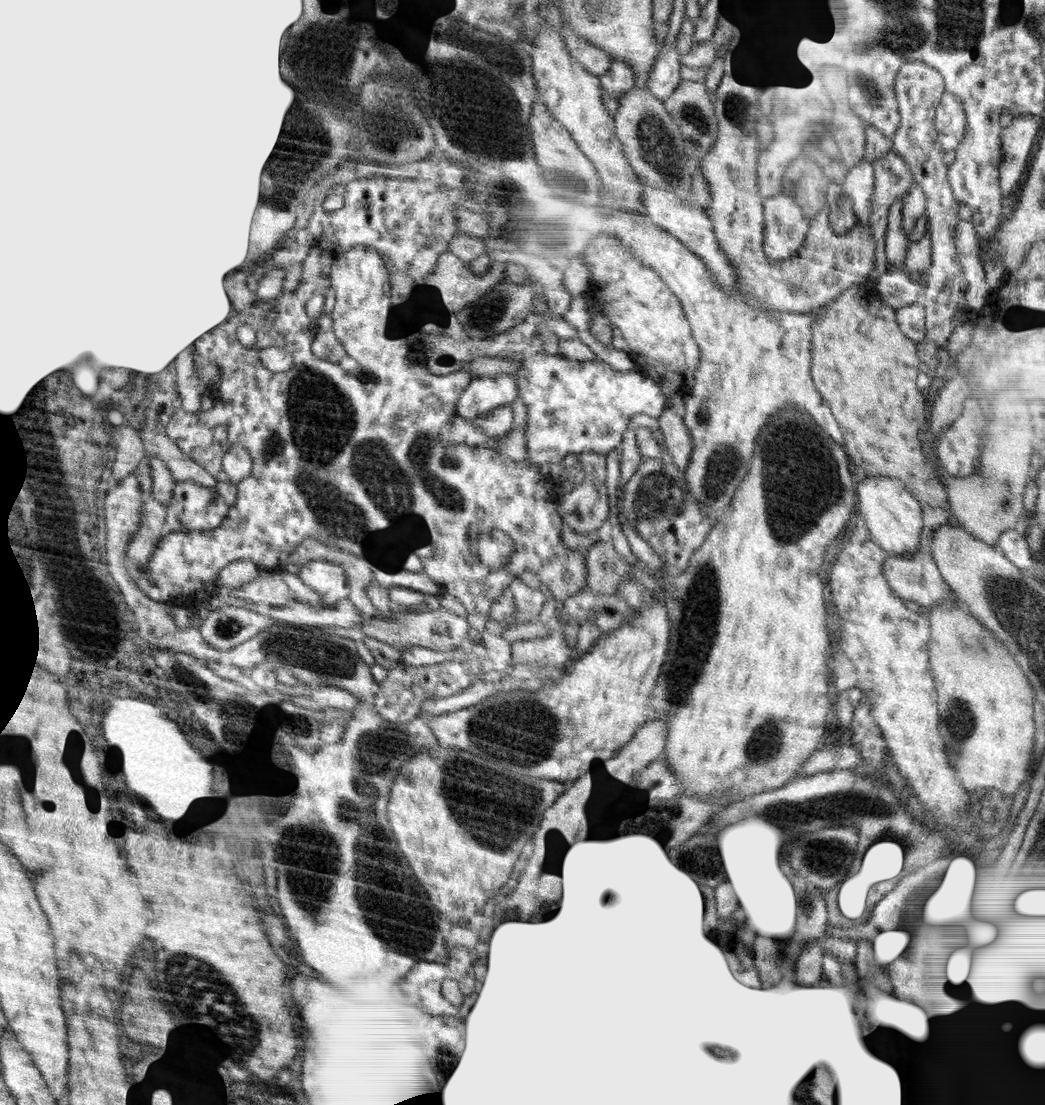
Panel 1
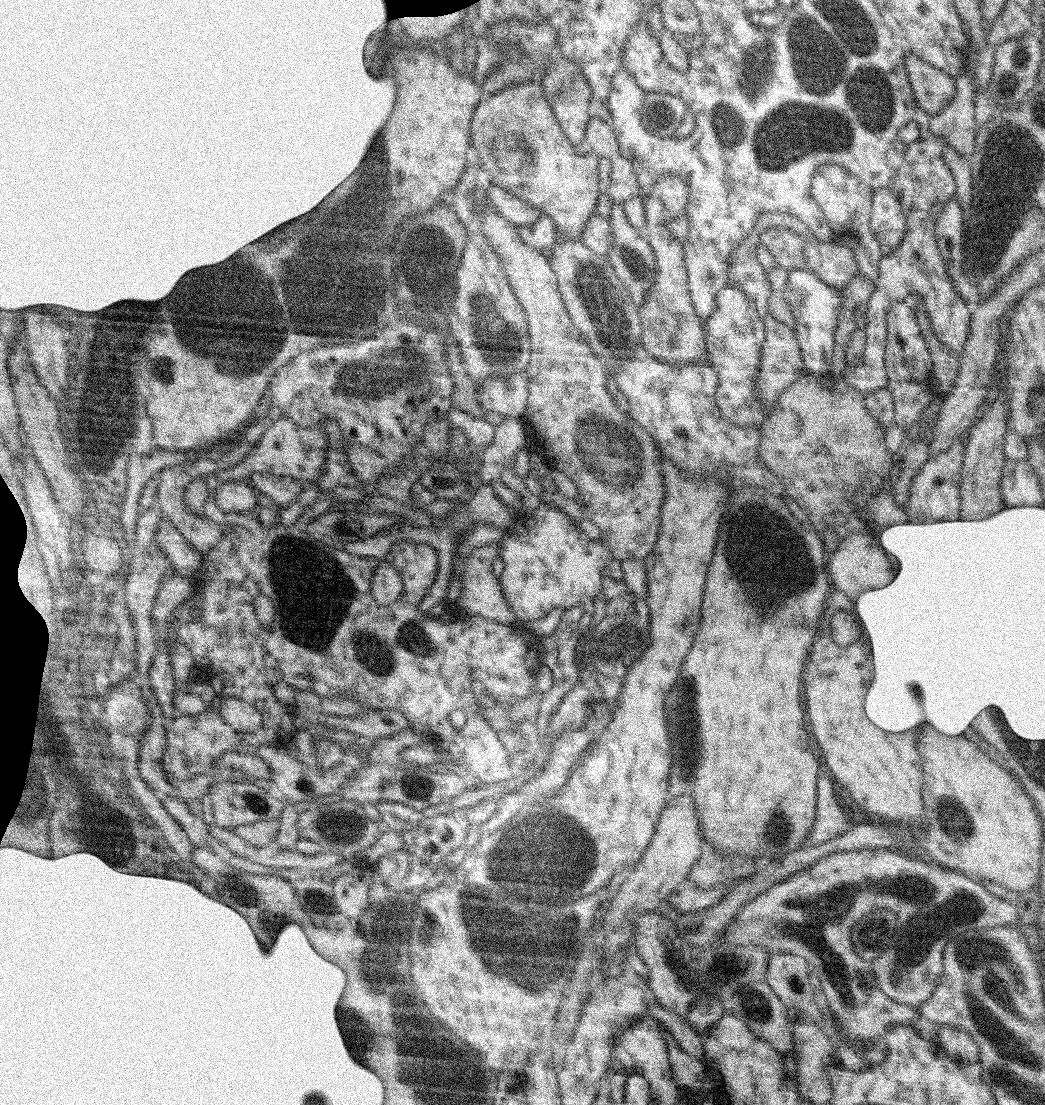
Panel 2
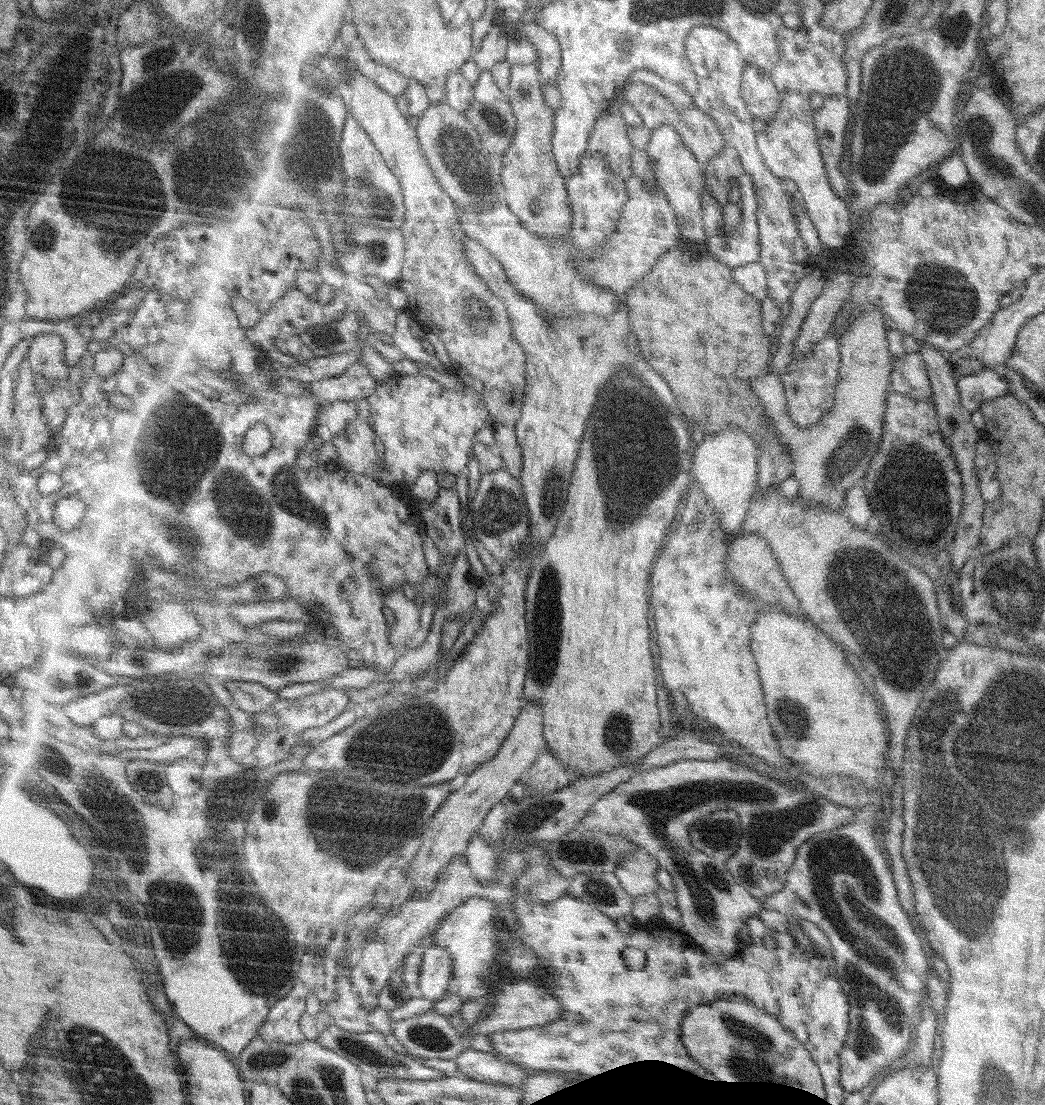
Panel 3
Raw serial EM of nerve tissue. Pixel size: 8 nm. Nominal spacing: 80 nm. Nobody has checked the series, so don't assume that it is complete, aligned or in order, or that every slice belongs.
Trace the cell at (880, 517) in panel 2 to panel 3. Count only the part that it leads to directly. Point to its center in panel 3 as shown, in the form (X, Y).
(832, 455)

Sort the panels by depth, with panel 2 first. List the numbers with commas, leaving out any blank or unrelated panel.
2, 3, 1

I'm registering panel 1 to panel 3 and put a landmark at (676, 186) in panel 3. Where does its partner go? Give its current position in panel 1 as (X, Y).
(865, 224)

